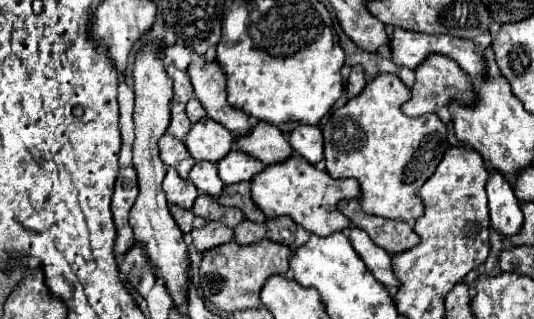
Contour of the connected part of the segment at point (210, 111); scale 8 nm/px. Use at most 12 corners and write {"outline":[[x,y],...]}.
{"outline":[[192,54],[194,96],[212,120],[236,136],[248,116],[226,100],[226,74],[206,56]]}

